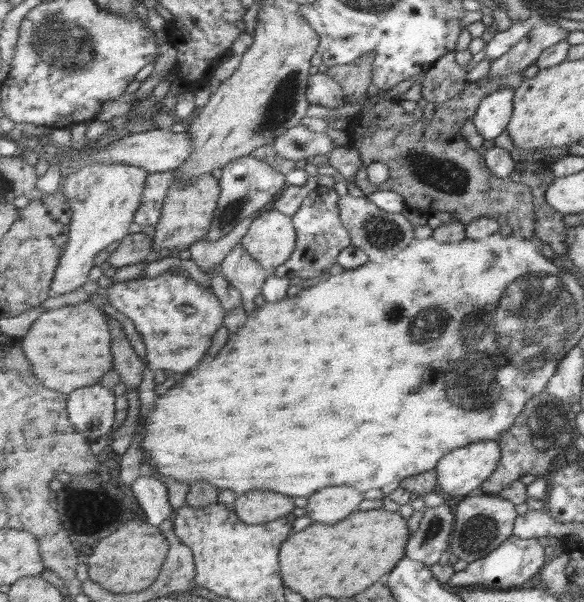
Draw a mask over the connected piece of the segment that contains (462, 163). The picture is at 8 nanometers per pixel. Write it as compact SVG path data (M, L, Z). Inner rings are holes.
M375 52L364 53L348 66L333 66L326 71L344 87L346 103L343 109L349 104L359 107L359 111L357 109L350 118L348 127L349 145L361 152L362 165L353 177L356 186L367 196L377 189L396 191L405 199L406 207L427 216L435 211L446 211L467 224L477 218L492 217L500 225L508 225L514 235L533 239L536 215L531 187L494 175L488 168L486 157L472 149L463 137L465 121L473 121L484 99L502 87L516 91L526 79L523 73L501 76L497 80L491 80L487 75L479 82L469 84L461 95L435 105L432 120L425 123L422 117L415 119L412 113L407 113L399 105L399 101L393 99L373 97L373 104L367 104L367 91L373 83L373 55ZM371 163L384 163L388 167L389 177L382 184L369 182L365 169Z

